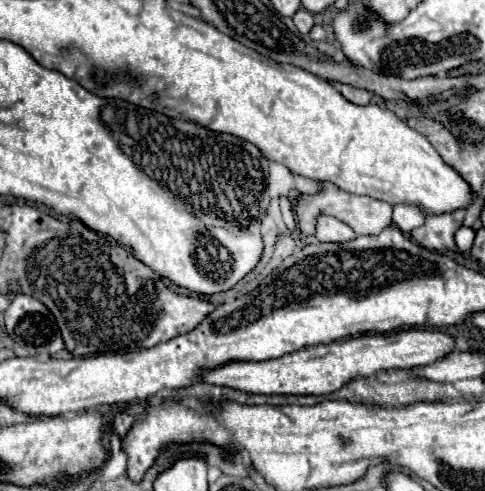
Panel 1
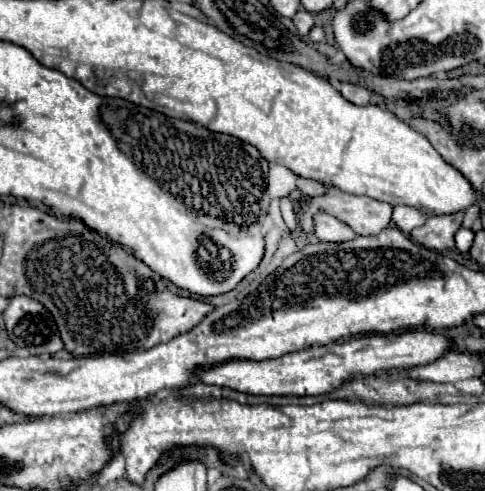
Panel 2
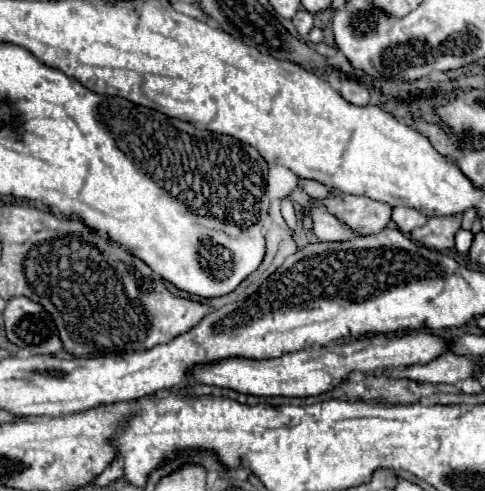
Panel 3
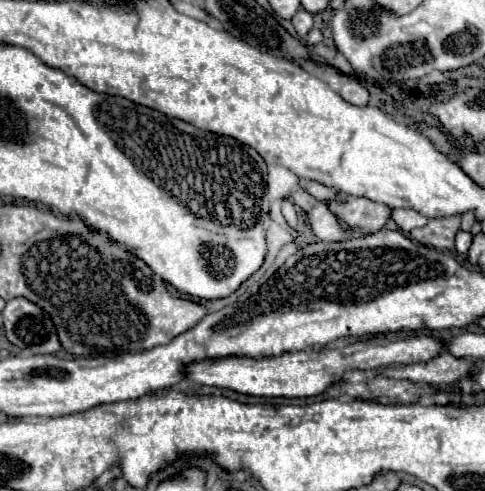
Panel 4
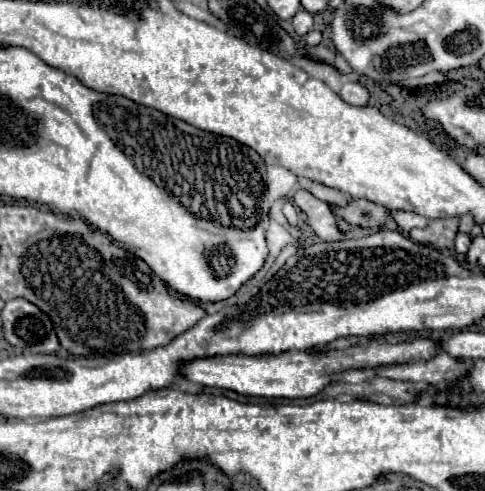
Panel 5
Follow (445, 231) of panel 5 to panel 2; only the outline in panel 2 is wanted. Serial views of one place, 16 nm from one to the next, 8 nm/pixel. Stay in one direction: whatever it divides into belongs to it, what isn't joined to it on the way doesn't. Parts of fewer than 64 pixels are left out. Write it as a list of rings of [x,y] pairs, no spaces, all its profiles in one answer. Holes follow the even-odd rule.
[[[454,212],[448,216],[428,216],[426,224],[420,228],[414,228],[410,232],[410,238],[424,246],[432,248],[436,252],[446,252],[454,248],[454,234],[462,226],[464,212]]]

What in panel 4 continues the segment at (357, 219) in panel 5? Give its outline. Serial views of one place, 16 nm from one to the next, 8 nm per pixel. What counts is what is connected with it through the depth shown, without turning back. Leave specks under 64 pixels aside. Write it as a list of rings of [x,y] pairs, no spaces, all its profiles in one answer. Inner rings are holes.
[[[344,196],[344,200],[324,200],[328,210],[338,216],[338,220],[346,222],[354,230],[362,230],[362,234],[376,234],[380,232],[392,210],[386,204],[376,204],[368,198],[358,196]]]

